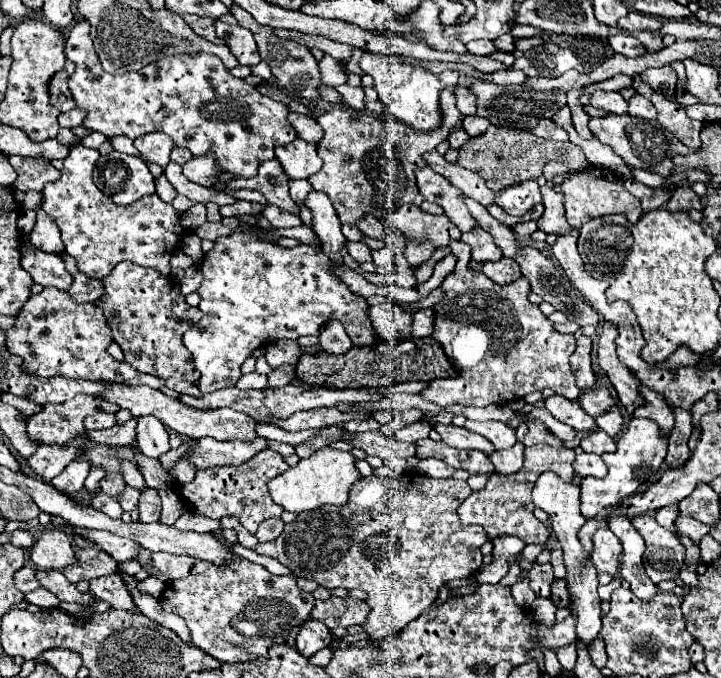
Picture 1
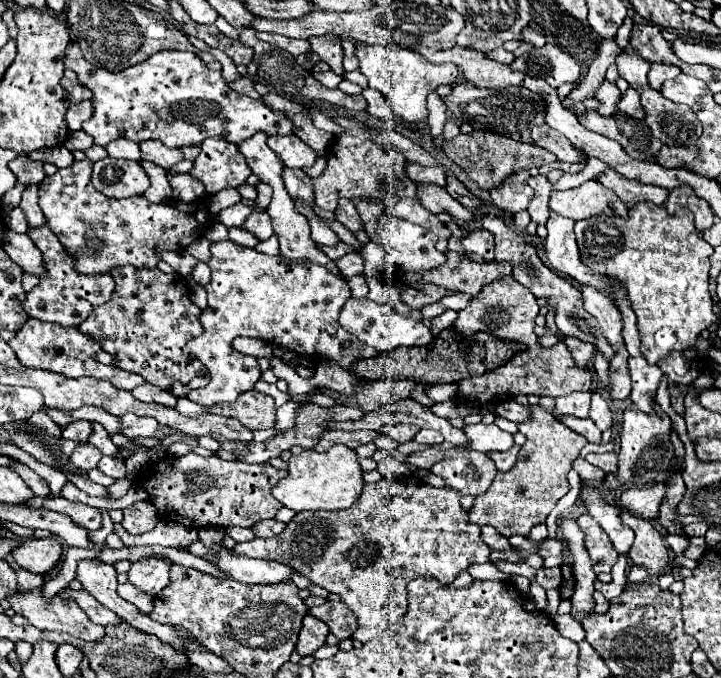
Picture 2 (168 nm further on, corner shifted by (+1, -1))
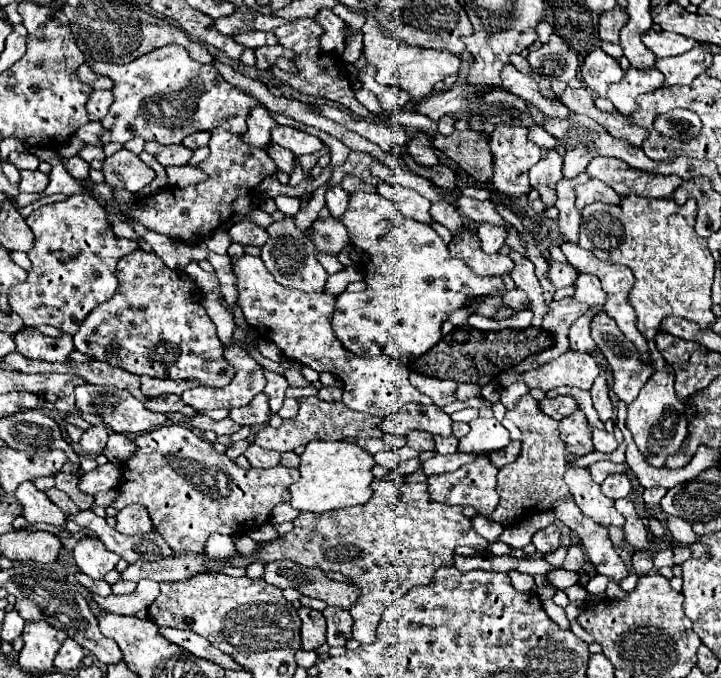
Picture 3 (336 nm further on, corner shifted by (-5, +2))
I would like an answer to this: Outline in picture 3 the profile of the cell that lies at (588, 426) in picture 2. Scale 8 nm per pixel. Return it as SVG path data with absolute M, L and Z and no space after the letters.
M593 430L593 444L595 444L595 450L597 452L603 452L603 454L611 454L617 450L617 440L613 434L605 432L605 430Z

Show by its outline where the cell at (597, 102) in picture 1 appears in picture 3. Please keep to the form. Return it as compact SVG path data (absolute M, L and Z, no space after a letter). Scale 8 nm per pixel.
M595 48L585 56L585 62L581 66L581 76L587 88L595 96L605 98L607 88L623 78L623 70L619 68L615 58L605 54L601 48Z

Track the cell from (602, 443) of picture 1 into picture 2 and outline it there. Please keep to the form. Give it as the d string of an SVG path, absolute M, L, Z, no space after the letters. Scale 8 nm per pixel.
M609 451L609 453L589 453L585 459L591 465L601 467L605 473L613 473L615 467L617 467L617 453L615 451Z

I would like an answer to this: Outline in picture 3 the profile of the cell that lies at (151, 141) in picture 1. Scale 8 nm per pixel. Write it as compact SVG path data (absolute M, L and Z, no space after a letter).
M145 142L145 152L153 154L161 166L185 166L191 158L191 150L183 144L179 146L161 146L157 142Z

